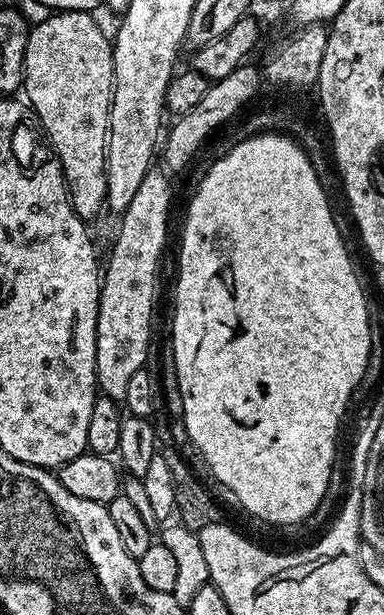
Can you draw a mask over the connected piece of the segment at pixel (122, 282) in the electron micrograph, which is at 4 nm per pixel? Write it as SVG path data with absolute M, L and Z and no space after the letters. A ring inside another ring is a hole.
M152 171L141 179L141 187L133 194L133 203L118 218L119 234L111 254L105 257L105 268L101 273L99 287L99 310L95 332L95 383L98 392L122 402L129 388L131 376L148 364L147 352L151 349L151 320L155 317L155 292L159 289L159 260L167 245L167 216L171 213L172 178L163 171Z

